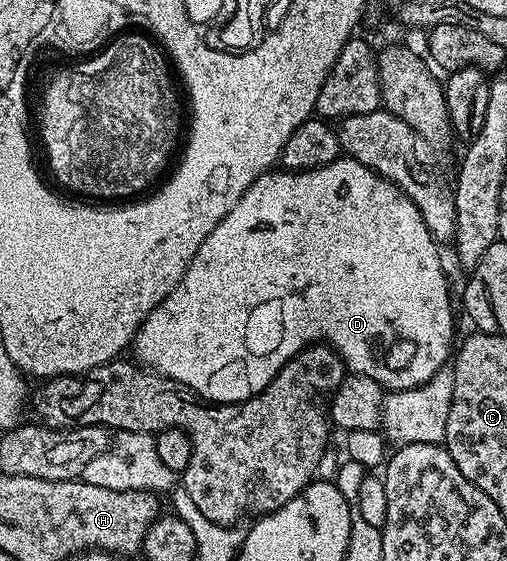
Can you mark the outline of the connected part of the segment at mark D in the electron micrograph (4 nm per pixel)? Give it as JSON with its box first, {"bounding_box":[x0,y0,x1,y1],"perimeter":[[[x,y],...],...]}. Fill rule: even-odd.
{"bounding_box":[135,155,456,403],"perimeter":[[[347,155],[332,161],[326,167],[307,169],[301,173],[276,172],[261,173],[259,179],[240,196],[238,203],[234,203],[232,210],[221,219],[218,227],[214,227],[214,231],[206,235],[202,247],[198,247],[194,259],[174,287],[174,291],[170,291],[170,295],[166,295],[166,299],[162,299],[162,303],[158,303],[154,311],[150,311],[150,315],[136,333],[135,360],[149,371],[155,371],[171,381],[187,385],[197,397],[209,403],[245,400],[246,393],[240,389],[224,389],[223,379],[216,377],[227,365],[241,365],[248,372],[249,390],[252,393],[261,393],[291,357],[317,343],[329,345],[353,374],[369,377],[384,391],[416,388],[426,383],[439,369],[447,366],[453,356],[452,332],[456,329],[456,321],[452,318],[454,304],[448,292],[445,266],[440,265],[440,253],[436,250],[437,242],[426,227],[418,207],[414,207],[412,200],[401,189],[389,184],[370,167],[353,161]]]}

